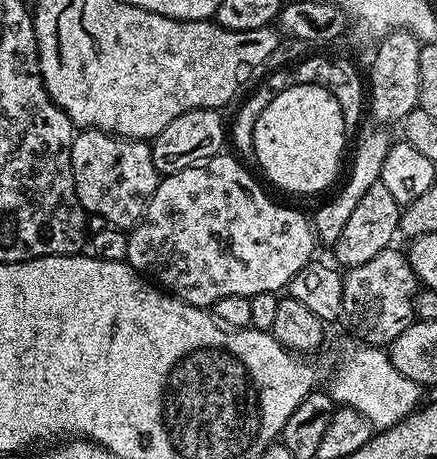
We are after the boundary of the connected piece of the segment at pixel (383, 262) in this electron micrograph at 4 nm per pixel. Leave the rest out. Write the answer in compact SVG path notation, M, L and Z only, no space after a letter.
M388 249L377 253L373 261L365 261L365 265L346 268L343 275L343 313L349 326L355 330L354 338L368 345L390 345L398 335L416 318L415 300L421 282L411 268L408 256L401 250Z

